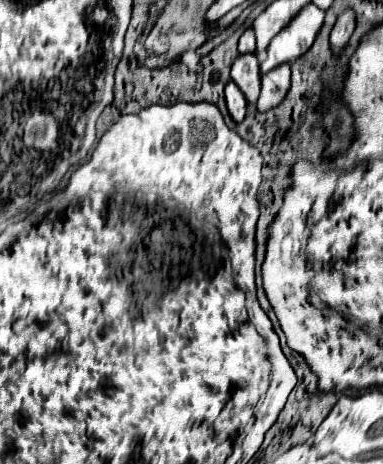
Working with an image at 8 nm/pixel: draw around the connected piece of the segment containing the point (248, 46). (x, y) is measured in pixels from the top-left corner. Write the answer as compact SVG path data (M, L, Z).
M245 29L245 33L239 39L239 53L253 53L255 51L255 35L253 29Z

